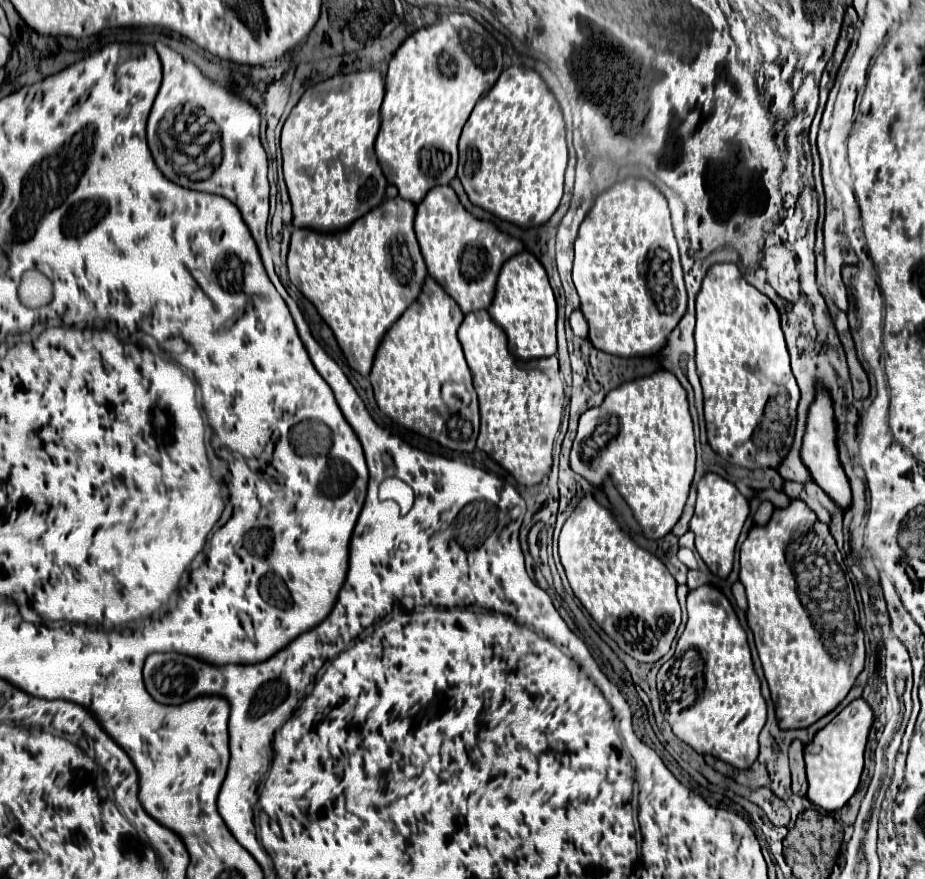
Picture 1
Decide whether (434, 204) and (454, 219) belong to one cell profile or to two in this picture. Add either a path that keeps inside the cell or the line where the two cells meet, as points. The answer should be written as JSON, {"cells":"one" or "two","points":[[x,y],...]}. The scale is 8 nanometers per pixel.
{"cells":"one","points":[[444,209]]}

